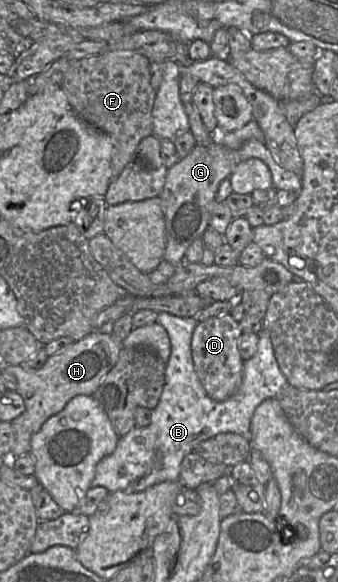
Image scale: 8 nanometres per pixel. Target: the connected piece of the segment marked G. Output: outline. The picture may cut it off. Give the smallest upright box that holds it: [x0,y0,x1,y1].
[158,140,301,266]

